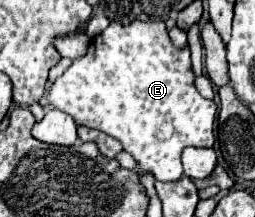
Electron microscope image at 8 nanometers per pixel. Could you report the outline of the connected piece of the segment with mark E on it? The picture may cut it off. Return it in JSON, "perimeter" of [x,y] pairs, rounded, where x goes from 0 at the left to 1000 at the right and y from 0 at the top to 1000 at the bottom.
{"perimeter":[[[435,101],[427,129],[373,166],[325,267],[286,276],[271,323],[224,359],[184,433],[192,479],[278,525],[302,571],[380,590],[482,664],[553,765],[631,839],[694,839],[718,811],[710,700],[733,673],[835,682],[843,664],[843,535],[851,488],[835,461],[804,461],[757,396],[749,249],[741,221],[686,221],[663,184],[647,101],[514,101],[498,120]]]}

